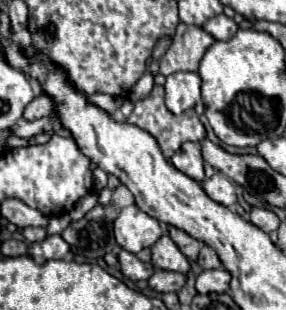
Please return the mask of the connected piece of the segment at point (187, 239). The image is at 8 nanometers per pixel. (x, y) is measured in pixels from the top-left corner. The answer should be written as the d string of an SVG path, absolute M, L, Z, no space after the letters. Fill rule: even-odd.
M166 225L166 231L168 231L170 239L178 245L178 249L180 249L190 261L196 261L196 259L198 259L198 251L200 251L202 245L204 245L202 241L190 237L188 233L184 233L182 229L176 229L176 227L172 227L172 225Z

